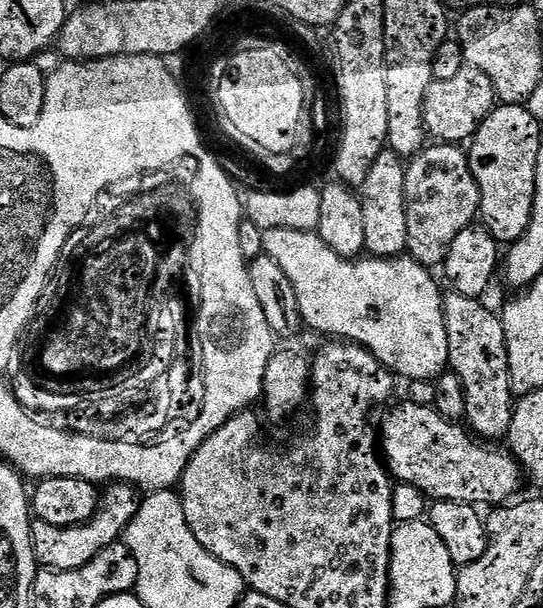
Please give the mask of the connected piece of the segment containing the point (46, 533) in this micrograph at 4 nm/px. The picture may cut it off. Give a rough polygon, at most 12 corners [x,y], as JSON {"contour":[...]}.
{"contour":[[116,483],[106,504],[69,529],[36,521],[41,566],[74,571],[117,544],[139,511],[131,485]]}

